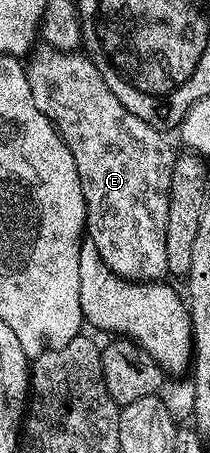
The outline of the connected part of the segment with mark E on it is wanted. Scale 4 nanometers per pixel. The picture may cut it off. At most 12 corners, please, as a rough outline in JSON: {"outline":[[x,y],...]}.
{"outline":[[41,44],[38,111],[74,155],[110,272],[168,273],[167,136],[83,52]]}

